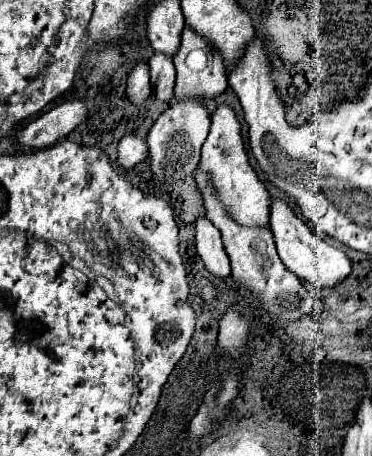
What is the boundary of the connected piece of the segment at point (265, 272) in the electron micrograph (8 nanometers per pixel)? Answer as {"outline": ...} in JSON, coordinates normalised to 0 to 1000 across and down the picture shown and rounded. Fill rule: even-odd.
{"outline":[[[530,371],[519,379],[519,388],[524,388],[524,397],[530,397],[530,406],[535,406],[540,423],[546,423],[556,476],[567,480],[567,489],[578,489],[578,498],[599,515],[599,533],[605,533],[605,546],[610,546],[610,559],[616,559],[621,586],[626,586],[621,607],[696,656],[696,669],[702,669],[707,682],[728,686],[734,695],[745,695],[755,704],[798,704],[798,700],[841,691],[847,656],[809,625],[804,607],[788,603],[782,594],[772,594],[772,586],[755,577],[755,568],[750,568],[750,559],[739,550],[739,533],[734,533],[728,507],[723,502],[648,498],[642,489],[616,480],[610,467],[599,463],[599,450],[589,445],[578,419],[562,410],[556,384],[540,371]]]}

